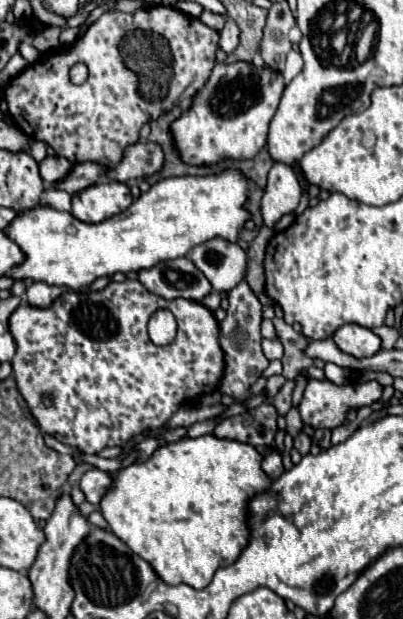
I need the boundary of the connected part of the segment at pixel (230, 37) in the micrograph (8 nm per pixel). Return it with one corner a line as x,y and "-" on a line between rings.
227,19
227,23
225,23
225,27
223,27
223,31
221,31
221,41
219,41
219,47
223,49
223,51
227,51
227,53
233,53
235,49
237,49
237,45
239,45
239,27
237,27
237,23
233,21
233,19

